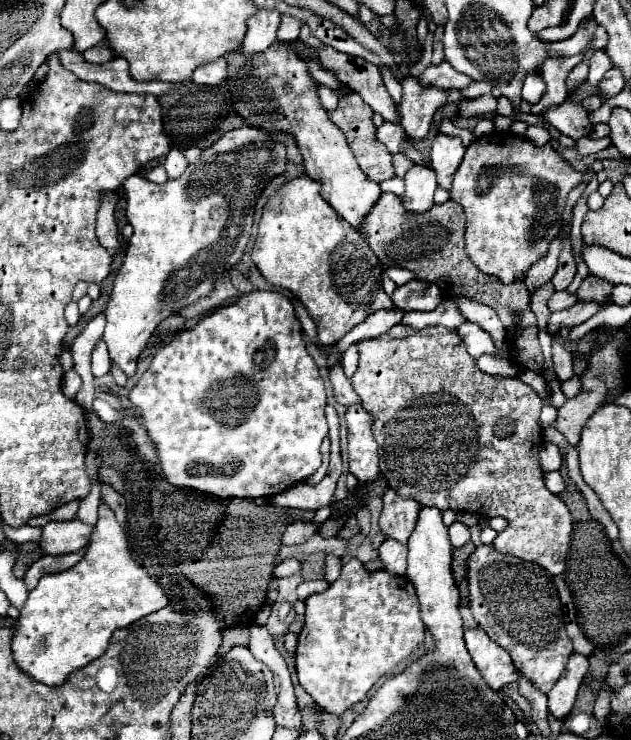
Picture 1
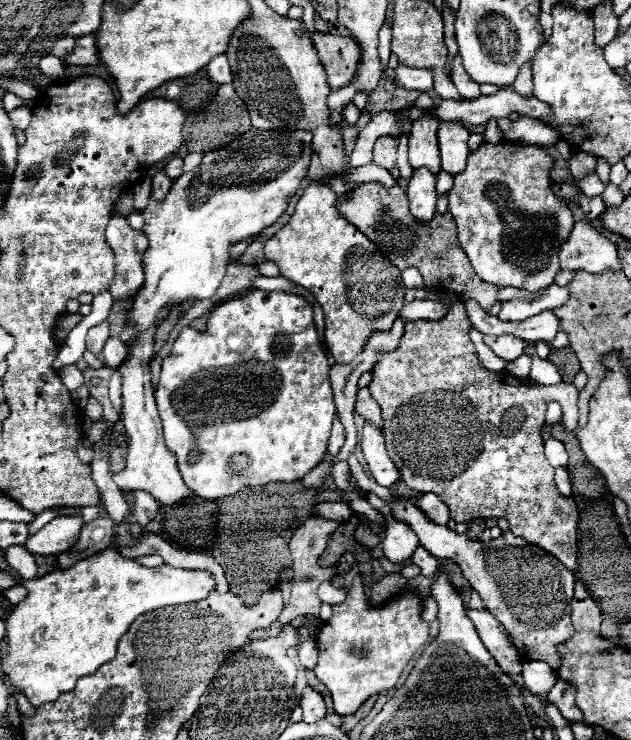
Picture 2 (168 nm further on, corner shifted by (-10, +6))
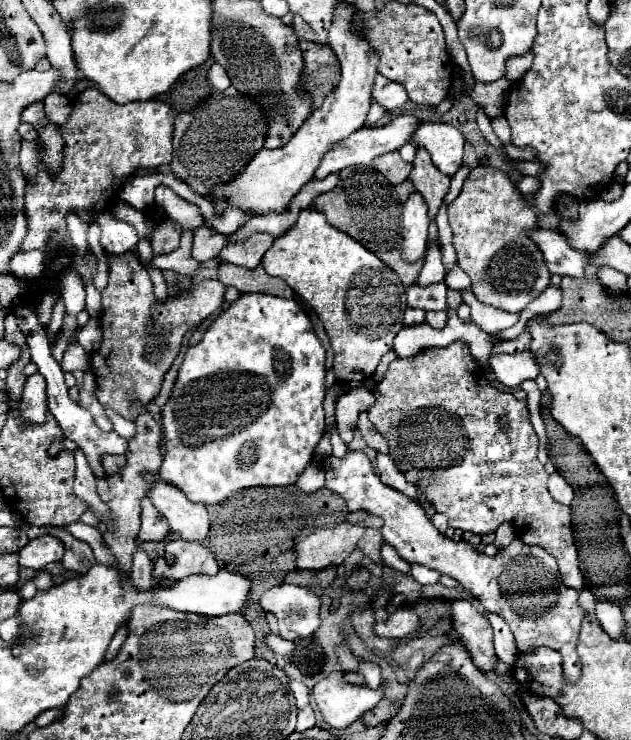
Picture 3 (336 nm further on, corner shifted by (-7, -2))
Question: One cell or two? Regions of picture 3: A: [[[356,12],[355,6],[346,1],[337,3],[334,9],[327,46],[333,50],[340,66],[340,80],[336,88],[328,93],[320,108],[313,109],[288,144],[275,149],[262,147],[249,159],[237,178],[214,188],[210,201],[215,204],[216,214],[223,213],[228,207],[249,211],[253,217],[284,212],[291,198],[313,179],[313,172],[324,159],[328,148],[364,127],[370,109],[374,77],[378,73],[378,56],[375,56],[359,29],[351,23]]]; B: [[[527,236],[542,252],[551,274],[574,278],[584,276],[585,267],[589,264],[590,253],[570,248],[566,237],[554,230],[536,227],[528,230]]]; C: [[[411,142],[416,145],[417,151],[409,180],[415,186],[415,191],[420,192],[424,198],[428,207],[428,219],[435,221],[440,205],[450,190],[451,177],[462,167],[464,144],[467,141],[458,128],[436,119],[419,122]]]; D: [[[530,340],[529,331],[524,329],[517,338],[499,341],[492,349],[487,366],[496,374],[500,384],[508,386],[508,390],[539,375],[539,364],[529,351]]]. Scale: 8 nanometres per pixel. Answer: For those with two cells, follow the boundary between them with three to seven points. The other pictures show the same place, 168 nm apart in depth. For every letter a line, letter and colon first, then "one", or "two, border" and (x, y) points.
A: one
B: one
C: two, border (417, 148), (423, 147), (431, 161), (441, 171), (451, 176)
D: two, border (528, 351), (525, 350), (519, 353), (496, 352), (491, 356)

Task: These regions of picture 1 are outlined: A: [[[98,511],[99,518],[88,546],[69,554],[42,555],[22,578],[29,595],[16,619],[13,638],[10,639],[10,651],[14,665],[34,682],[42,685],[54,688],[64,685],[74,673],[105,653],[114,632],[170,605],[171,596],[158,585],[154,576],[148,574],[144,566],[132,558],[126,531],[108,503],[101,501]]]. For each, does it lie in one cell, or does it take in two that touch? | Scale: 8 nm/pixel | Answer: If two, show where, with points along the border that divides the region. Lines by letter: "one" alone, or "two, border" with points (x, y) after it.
A: two, border (88, 546), (86, 552), (77, 563), (62, 571), (45, 573), (29, 591)

